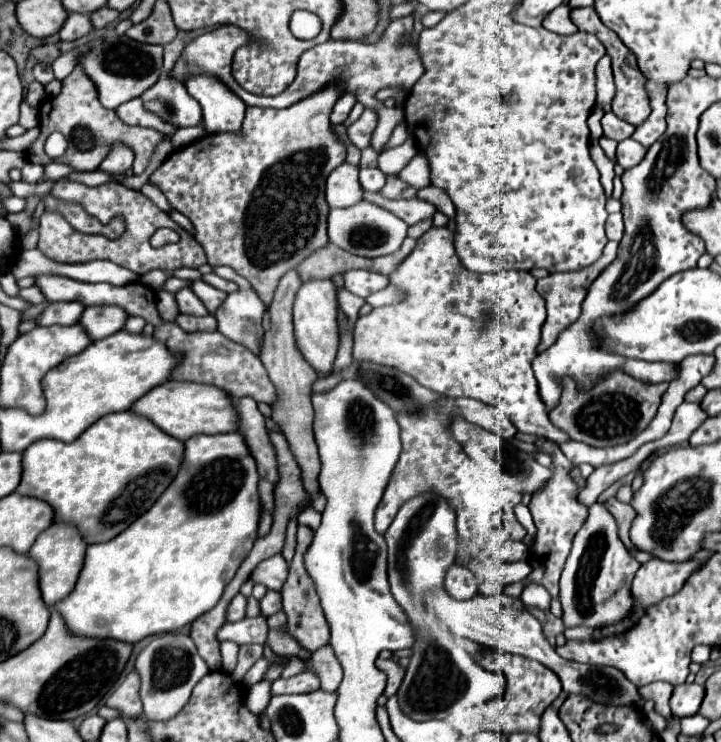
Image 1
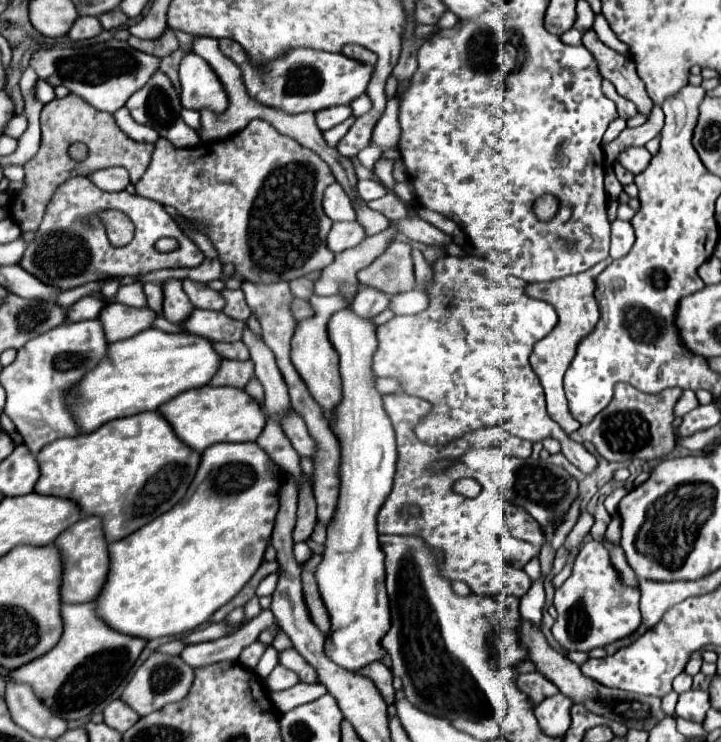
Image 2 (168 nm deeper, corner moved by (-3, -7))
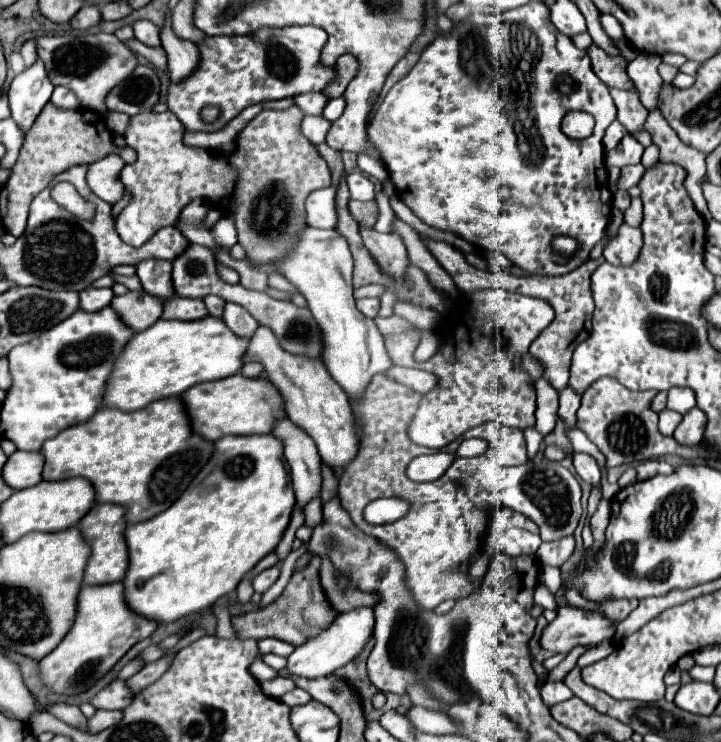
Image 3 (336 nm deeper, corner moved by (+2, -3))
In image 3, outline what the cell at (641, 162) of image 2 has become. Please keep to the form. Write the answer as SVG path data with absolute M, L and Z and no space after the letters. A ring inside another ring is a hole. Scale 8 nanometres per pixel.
M625 134L623 140L617 144L617 148L605 154L605 164L623 168L629 164L639 164L641 156L643 156L643 146L631 134Z

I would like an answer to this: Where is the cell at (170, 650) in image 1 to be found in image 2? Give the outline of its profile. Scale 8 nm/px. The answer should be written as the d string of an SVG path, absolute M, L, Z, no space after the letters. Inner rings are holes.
M152 652L148 660L136 670L134 678L128 682L128 686L122 692L122 700L130 704L140 716L146 716L150 712L162 710L166 704L180 702L188 696L194 680L194 668L182 660L182 656L170 656L164 652Z

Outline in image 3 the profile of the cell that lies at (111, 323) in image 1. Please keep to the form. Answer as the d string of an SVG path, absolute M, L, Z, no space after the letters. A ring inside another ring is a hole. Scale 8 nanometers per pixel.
M143 290L115 296L111 306L119 312L119 316L125 320L125 324L135 332L141 332L141 330L153 326L163 314L163 300L157 296L151 296Z

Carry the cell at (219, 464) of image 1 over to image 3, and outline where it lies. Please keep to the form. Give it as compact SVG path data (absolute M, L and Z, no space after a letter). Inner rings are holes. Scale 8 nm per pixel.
M249 434L249 436L223 436L221 440L215 442L215 452L209 460L209 464L203 466L203 472L199 472L199 476L195 476L195 480L187 486L187 490L183 492L183 496L179 496L179 500L175 500L175 504L171 504L171 508L167 508L165 512L161 512L159 516L145 520L143 524L133 524L125 530L125 538L127 538L127 546L129 546L129 570L127 576L123 580L125 584L125 598L131 610L135 610L137 614L157 620L159 624L165 622L173 622L197 612L207 610L215 600L219 600L221 596L233 594L237 584L241 582L241 578L253 570L253 566L265 558L269 552L273 552L279 544L279 540L285 534L285 528L291 520L291 512L295 506L295 492L285 492L289 484L289 474L285 470L285 462L283 462L283 442L273 436L273 434Z

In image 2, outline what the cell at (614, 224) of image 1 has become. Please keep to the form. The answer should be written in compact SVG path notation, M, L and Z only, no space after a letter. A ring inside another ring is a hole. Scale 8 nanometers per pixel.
M614 220L612 222L612 244L610 244L610 256L616 260L624 254L628 254L628 248L632 248L632 240L636 240L634 230L630 222L624 220Z

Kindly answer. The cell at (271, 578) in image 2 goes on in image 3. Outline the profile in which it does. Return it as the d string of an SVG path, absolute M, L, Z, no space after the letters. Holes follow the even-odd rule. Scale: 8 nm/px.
M273 566L273 568L269 568L269 570L263 570L259 576L253 578L253 588L255 588L255 592L263 594L265 590L269 590L271 584L275 584L277 578L279 578L279 566Z

